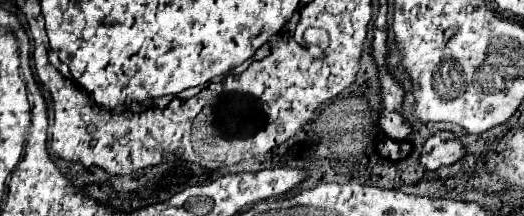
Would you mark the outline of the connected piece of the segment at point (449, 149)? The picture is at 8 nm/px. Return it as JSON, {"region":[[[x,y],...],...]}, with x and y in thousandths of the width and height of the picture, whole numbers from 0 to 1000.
{"region":[[[834,611],[811,657],[807,713],[803,713],[803,759],[819,787],[834,787],[842,769],[868,759],[887,713],[891,713],[887,676],[865,611]]]}

